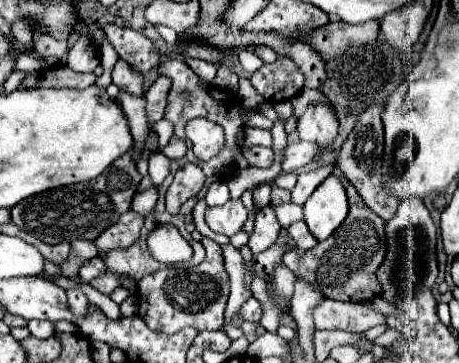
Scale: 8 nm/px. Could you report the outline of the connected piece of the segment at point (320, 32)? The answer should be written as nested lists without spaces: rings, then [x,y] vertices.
[[[344,21],[328,23],[314,31],[314,35],[308,39],[310,45],[328,61],[336,55],[342,55],[352,45],[370,43],[378,37],[380,21],[366,21],[362,25],[346,25]]]

